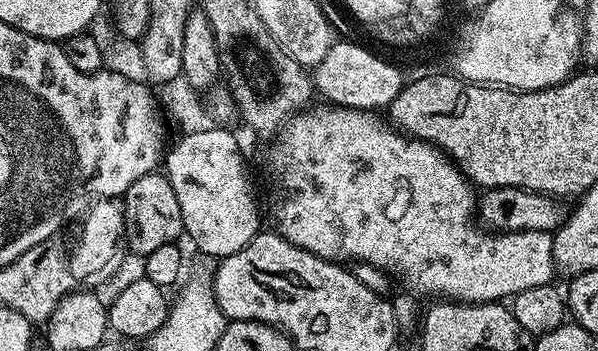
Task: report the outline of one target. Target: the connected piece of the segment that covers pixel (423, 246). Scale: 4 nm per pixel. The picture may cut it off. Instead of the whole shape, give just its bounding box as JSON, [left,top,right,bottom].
[267,106,557,302]

